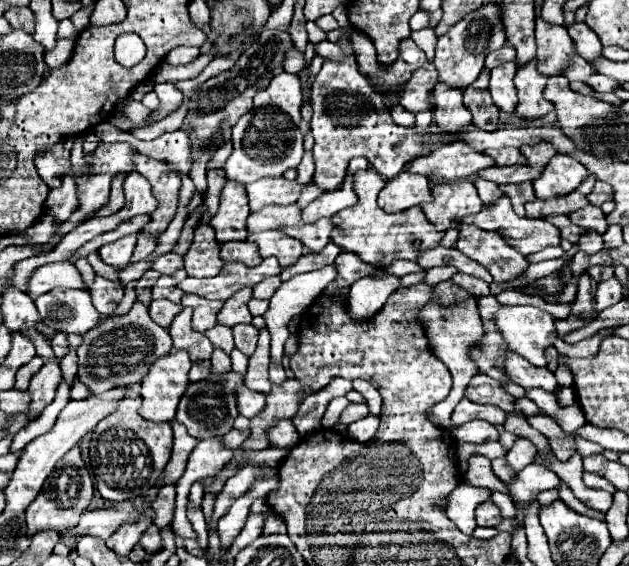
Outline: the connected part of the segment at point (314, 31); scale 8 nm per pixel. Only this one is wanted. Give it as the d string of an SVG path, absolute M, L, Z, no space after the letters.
M307 22L305 28L307 28L307 34L309 34L309 42L317 44L317 42L323 42L327 38L327 32L323 28L319 28L315 22Z

